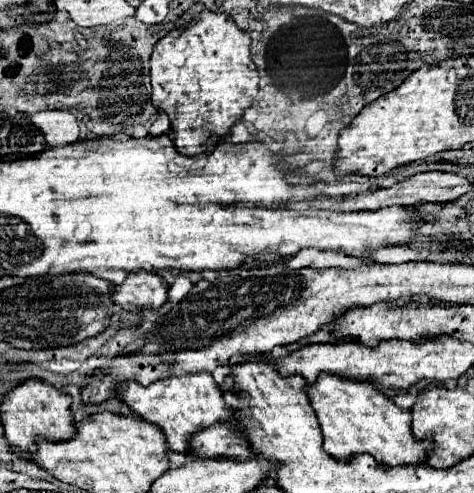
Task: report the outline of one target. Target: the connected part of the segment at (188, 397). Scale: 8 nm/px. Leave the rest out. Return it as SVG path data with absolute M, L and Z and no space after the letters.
M207 372L203 376L199 374L169 376L149 386L141 386L131 380L131 382L121 384L119 394L121 394L121 400L131 408L131 412L135 412L147 422L157 424L165 434L167 446L173 452L181 452L181 454L189 454L189 448L187 448L189 436L233 416L233 410L223 400L221 388L215 384L213 376Z

